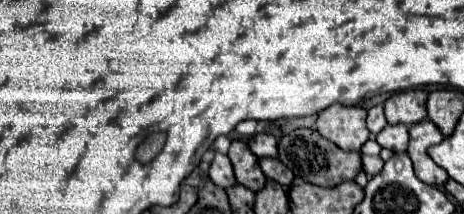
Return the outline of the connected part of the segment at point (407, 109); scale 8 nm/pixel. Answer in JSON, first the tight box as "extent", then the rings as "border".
{"extent":[384,90,426,124],"border":[[[406,90],[392,94],[384,102],[384,114],[388,124],[416,124],[426,118],[426,90]]]}

